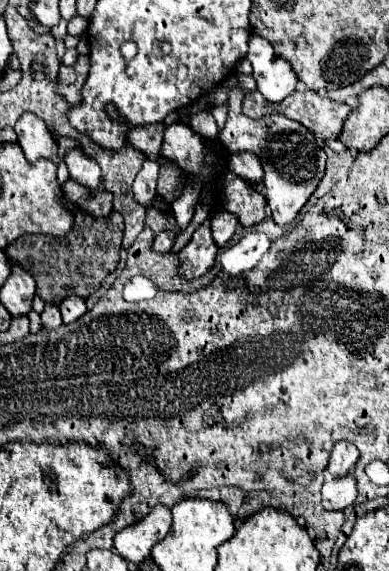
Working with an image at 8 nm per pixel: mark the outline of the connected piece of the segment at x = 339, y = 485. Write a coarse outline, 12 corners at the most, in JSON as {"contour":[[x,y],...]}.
{"contour":[[355,477],[325,481],[323,509],[343,511],[357,499]]}

